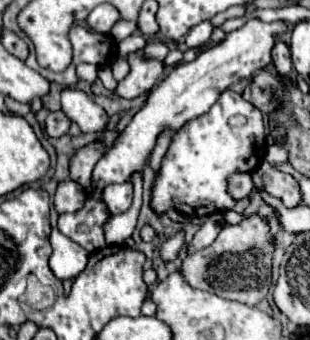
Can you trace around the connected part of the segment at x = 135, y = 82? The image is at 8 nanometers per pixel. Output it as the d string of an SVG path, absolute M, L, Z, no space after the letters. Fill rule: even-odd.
M139 50L128 55L130 73L116 87L116 93L124 99L136 99L136 97L148 93L164 73L164 63L146 61L146 59L142 59L141 54L142 50Z

